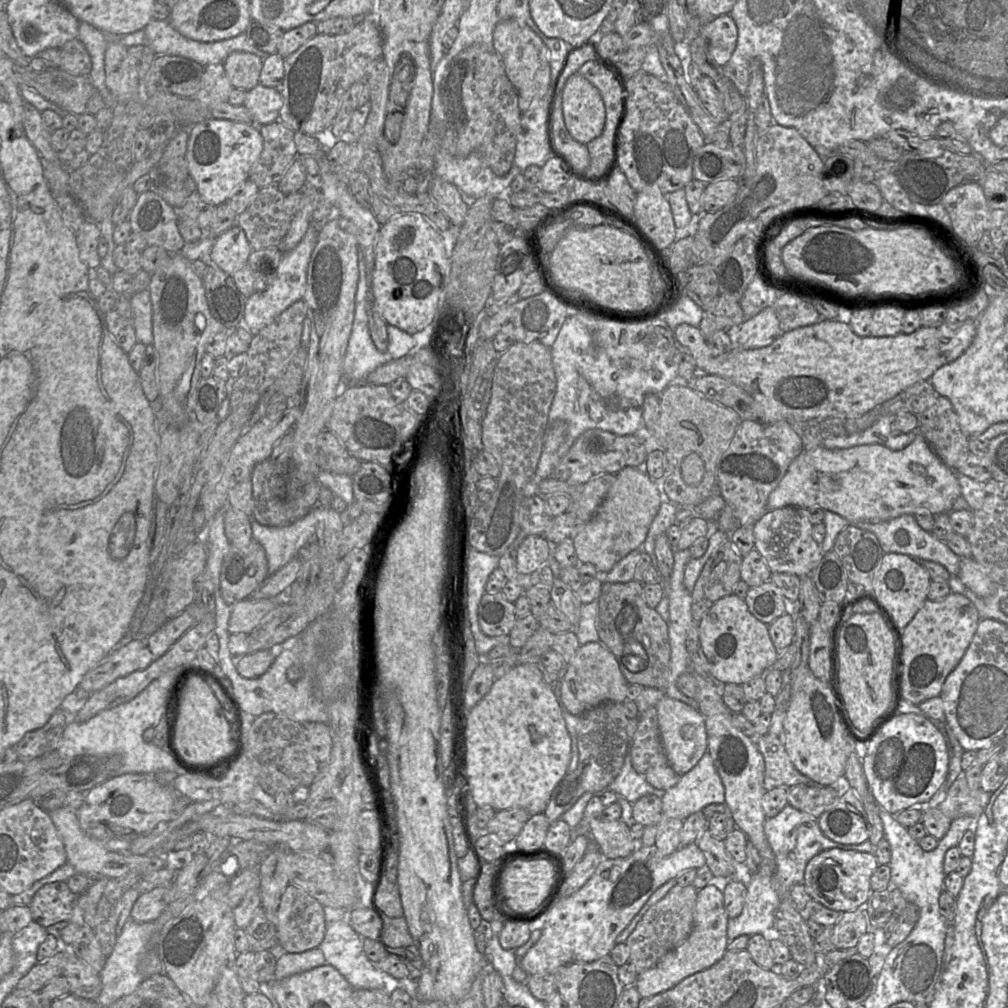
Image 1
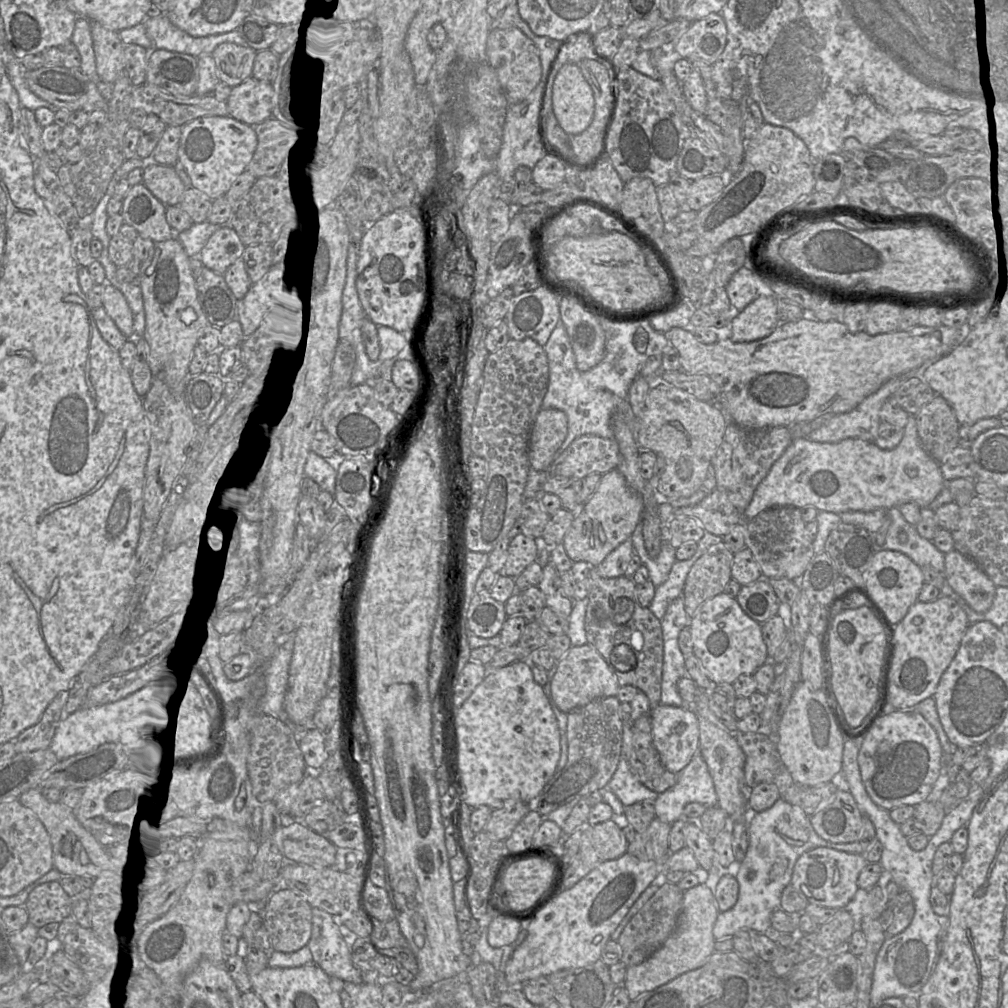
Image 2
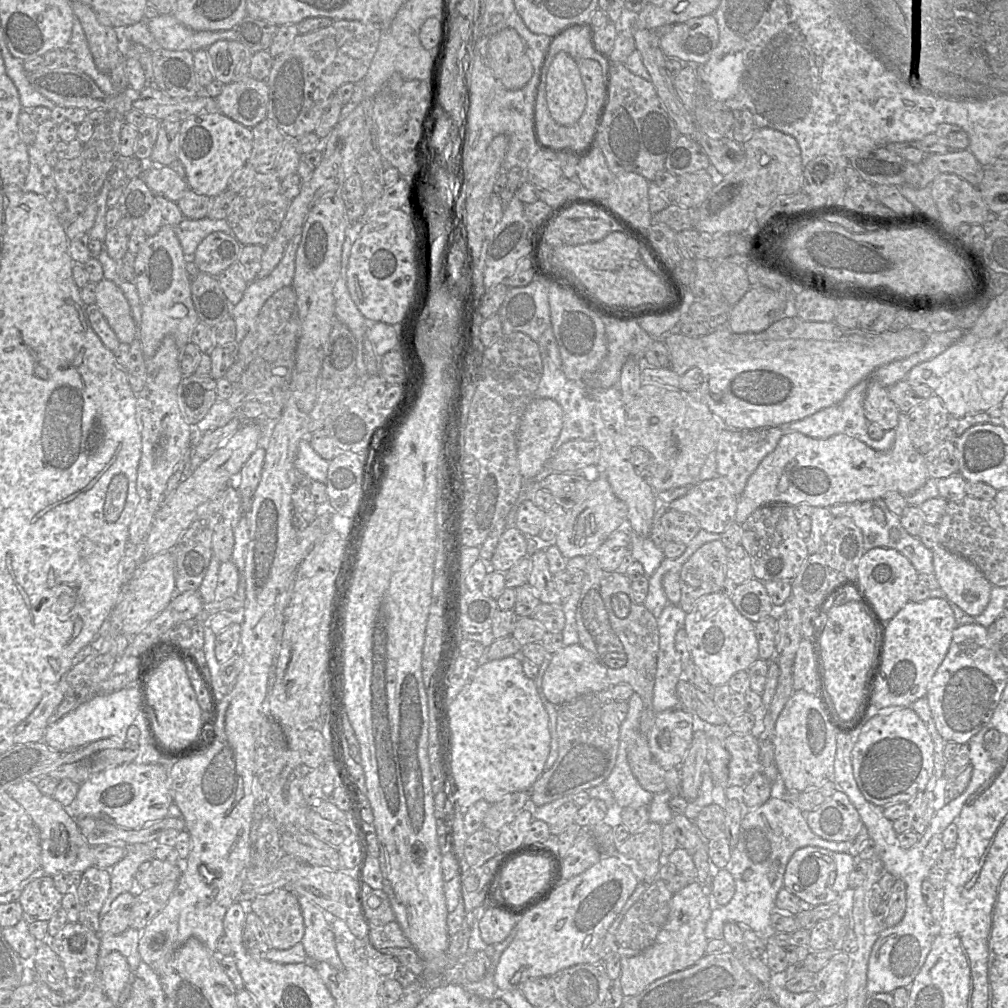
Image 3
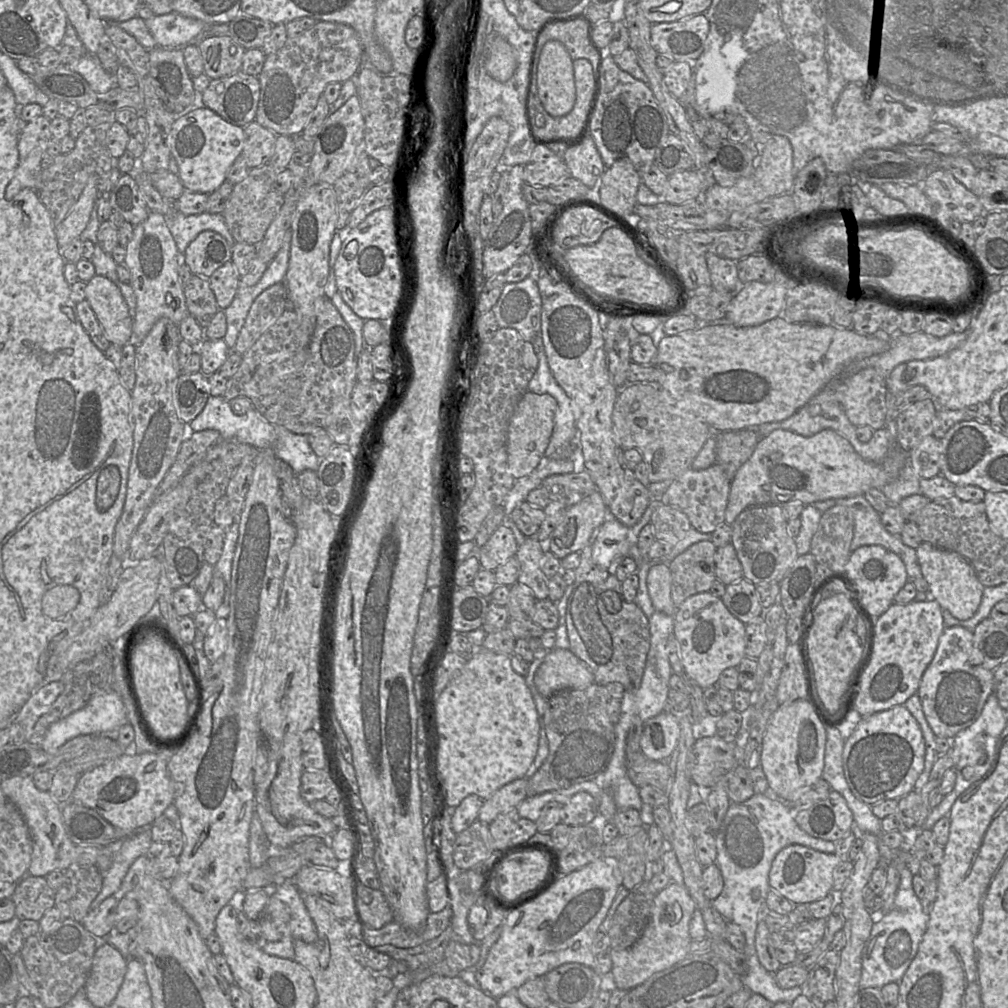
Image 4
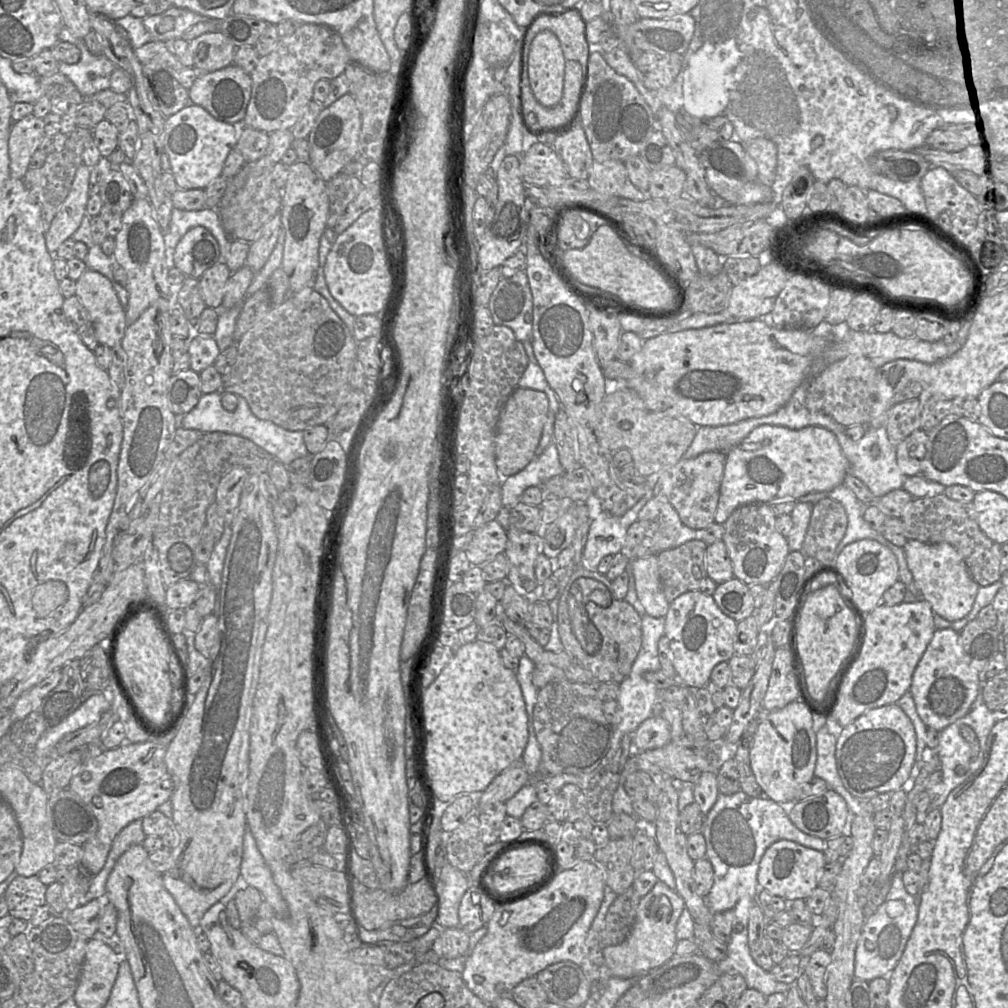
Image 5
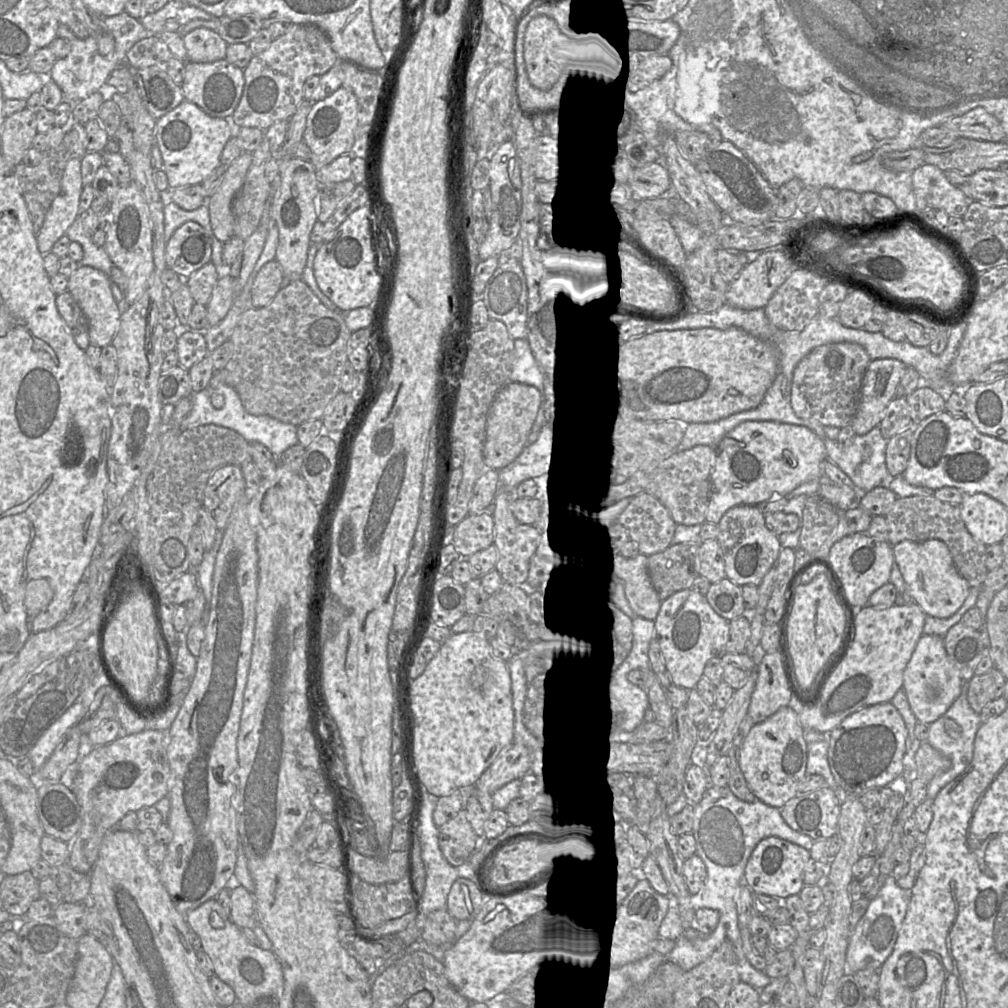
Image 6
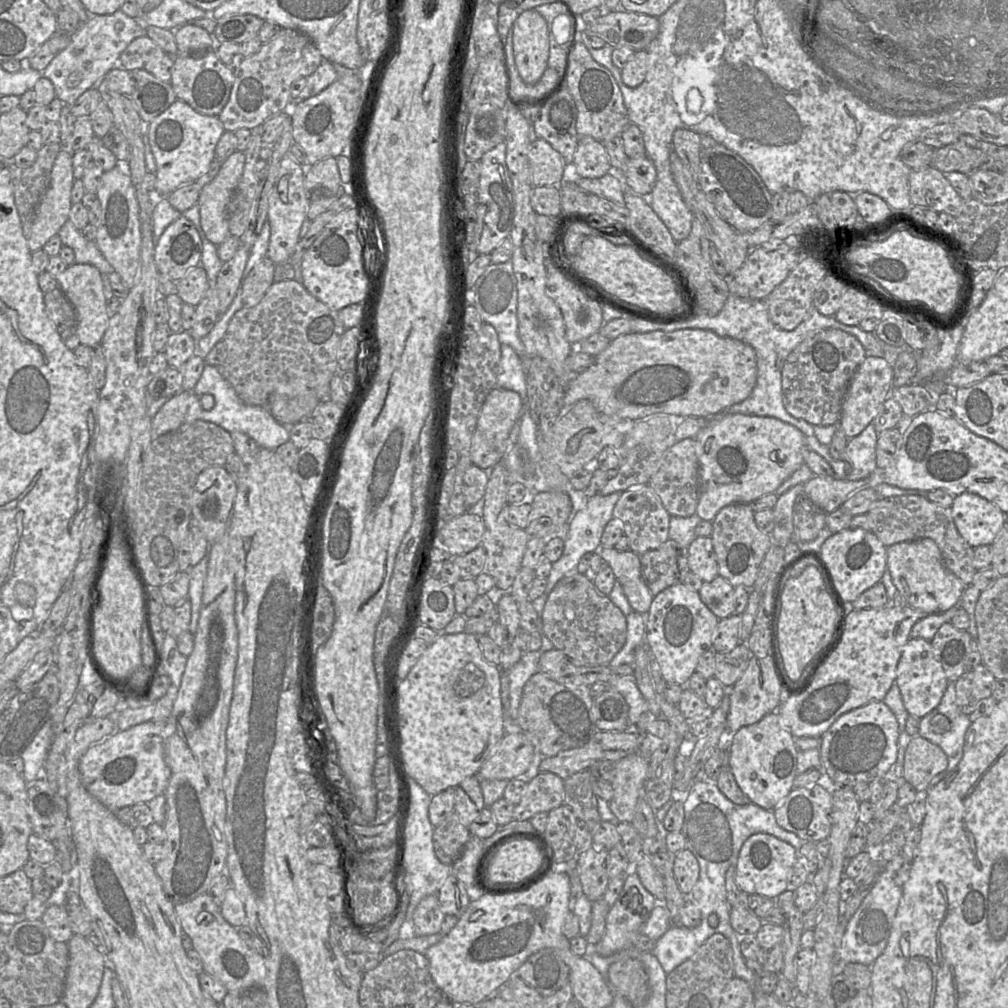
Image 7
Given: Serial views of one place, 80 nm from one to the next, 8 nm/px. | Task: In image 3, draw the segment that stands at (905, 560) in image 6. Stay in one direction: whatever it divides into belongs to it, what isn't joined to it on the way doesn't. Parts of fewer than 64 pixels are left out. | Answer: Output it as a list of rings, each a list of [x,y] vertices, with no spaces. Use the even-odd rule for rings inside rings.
[[[938,547],[933,553],[933,574],[944,597],[972,617],[979,616],[990,601],[992,585],[966,558]]]

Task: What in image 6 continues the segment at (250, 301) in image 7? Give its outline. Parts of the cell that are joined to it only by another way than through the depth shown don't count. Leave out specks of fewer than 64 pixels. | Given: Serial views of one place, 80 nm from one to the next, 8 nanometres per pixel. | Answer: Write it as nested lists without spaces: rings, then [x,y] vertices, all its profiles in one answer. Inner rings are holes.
[[[275,259],[266,263],[251,287],[252,308],[267,306],[282,288],[283,278],[283,268]]]

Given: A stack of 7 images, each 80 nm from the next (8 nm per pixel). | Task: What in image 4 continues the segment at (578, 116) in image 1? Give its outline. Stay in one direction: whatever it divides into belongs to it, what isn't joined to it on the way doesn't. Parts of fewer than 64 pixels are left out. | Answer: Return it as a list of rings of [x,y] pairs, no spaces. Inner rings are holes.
[[[557,41],[546,42],[537,65],[537,93],[545,111],[552,117],[570,113],[576,102],[573,60],[565,46]]]

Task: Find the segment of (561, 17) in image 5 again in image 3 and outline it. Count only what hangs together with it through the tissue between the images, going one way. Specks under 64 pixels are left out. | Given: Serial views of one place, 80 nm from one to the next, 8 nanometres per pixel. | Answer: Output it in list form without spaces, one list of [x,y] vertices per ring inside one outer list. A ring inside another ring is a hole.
[[[573,25],[565,29],[562,34],[552,37],[551,45],[540,69],[540,78],[546,78],[554,56],[561,51],[567,53],[575,61],[592,59],[597,61],[603,69],[606,67],[605,59],[593,50],[587,29]]]

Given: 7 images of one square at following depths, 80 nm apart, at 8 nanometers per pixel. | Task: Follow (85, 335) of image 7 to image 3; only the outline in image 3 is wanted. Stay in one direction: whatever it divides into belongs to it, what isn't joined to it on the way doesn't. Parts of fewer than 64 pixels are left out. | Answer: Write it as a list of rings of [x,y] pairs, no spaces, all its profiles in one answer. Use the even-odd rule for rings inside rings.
[[[102,279],[96,283],[95,304],[115,332],[120,343],[130,344],[137,339],[137,327],[131,307],[121,291],[112,281]]]

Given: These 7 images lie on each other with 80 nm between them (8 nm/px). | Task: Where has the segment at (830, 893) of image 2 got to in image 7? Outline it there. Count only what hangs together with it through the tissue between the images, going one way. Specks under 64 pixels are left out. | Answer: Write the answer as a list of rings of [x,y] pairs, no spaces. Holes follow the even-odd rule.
[[[753,834],[744,842],[739,852],[735,865],[735,882],[748,895],[776,899],[783,892],[791,890],[791,878],[797,859],[798,851],[792,845],[770,834]]]

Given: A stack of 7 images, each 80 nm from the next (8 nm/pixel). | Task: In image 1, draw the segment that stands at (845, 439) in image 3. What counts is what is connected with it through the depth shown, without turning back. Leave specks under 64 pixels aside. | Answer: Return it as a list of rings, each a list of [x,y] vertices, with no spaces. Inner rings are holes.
[[[917,428],[915,431],[915,439],[905,448],[901,450],[892,450],[882,444],[865,444],[853,446],[845,449],[829,449],[824,446],[818,446],[811,450],[803,450],[789,465],[787,472],[781,479],[777,487],[770,493],[767,501],[768,510],[783,508],[783,507],[803,507],[822,508],[827,511],[834,512],[844,517],[850,524],[857,522],[882,522],[897,518],[901,515],[917,515],[925,514],[935,516],[941,513],[949,513],[952,511],[954,502],[961,496],[961,488],[958,481],[958,474],[949,466],[947,466],[935,453],[935,451],[927,443],[923,435]]]

